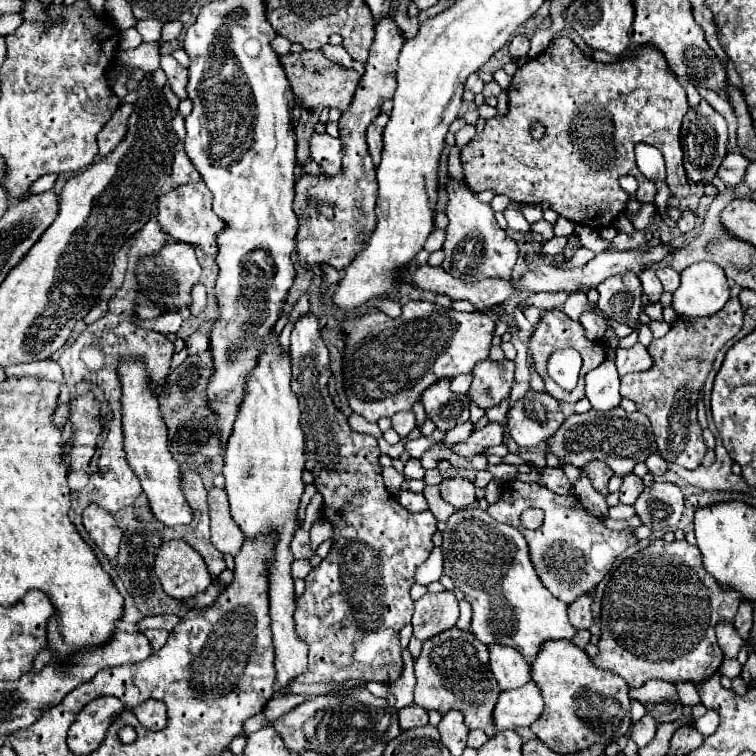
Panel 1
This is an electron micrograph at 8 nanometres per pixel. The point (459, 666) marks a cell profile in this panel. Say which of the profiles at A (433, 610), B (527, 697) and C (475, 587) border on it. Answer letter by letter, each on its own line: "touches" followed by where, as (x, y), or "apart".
A: touches (439, 632)
B: touches (492, 713)
C: touches (478, 639)

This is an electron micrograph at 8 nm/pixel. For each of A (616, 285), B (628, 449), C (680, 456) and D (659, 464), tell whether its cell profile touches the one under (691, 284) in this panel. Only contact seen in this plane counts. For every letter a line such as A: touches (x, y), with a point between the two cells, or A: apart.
A: apart
B: apart
C: touches (705, 316)
D: apart

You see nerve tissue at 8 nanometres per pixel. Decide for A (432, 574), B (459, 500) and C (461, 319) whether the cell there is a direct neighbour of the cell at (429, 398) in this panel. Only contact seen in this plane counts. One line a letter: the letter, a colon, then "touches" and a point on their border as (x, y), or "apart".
A: apart
B: apart
C: touches (434, 384)

